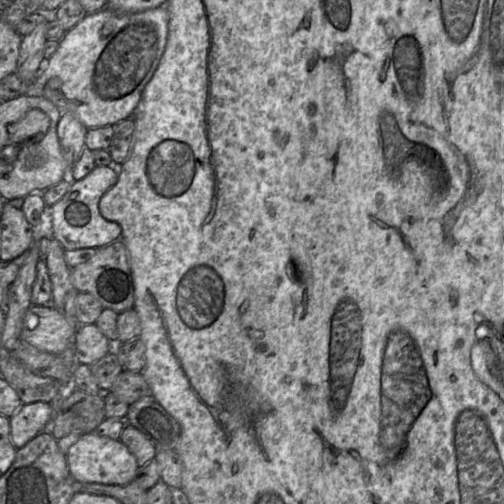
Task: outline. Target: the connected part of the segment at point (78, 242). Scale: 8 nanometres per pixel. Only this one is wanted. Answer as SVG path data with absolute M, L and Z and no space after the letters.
M96 166L81 180L73 181L66 194L52 206L52 235L65 250L102 247L121 239L122 227L105 219L99 210L102 196L118 181L119 176L110 166Z

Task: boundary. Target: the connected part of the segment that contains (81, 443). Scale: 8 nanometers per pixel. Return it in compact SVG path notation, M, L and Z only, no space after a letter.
M94 432L83 433L70 447L66 456L71 476L83 483L126 485L135 478L139 469L135 456L120 440L113 440Z

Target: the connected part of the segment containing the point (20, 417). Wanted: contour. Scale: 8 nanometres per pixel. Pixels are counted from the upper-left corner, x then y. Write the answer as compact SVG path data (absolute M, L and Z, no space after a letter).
M50 403L23 404L9 418L12 443L17 449L22 448L38 434L49 429L52 419L53 407Z

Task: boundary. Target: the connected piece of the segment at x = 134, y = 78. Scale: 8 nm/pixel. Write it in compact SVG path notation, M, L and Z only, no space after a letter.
M166 6L138 13L120 13L108 7L87 13L72 29L65 32L57 50L45 61L38 76L32 81L32 91L25 95L47 98L61 113L72 113L87 129L113 126L132 117L142 91L152 78L164 53L168 22Z

